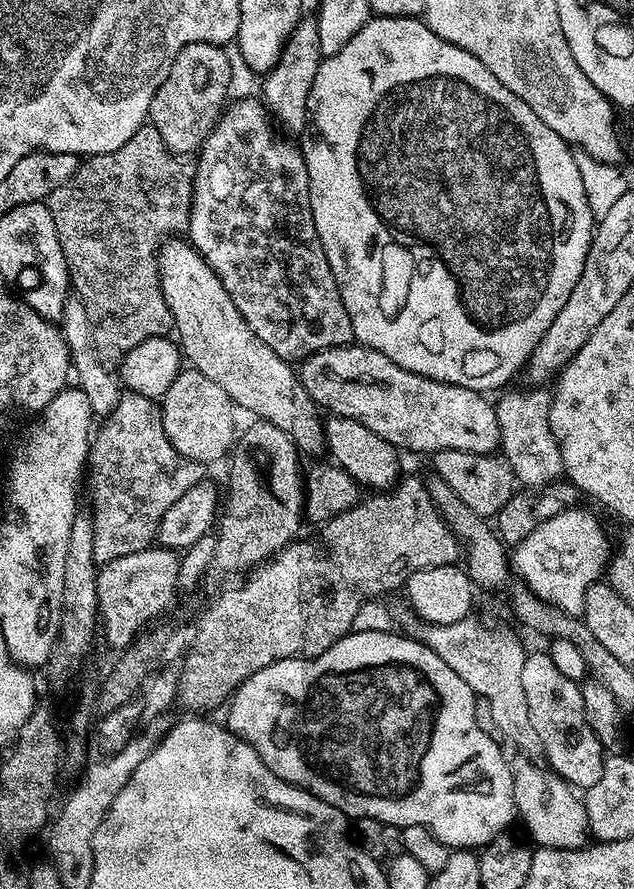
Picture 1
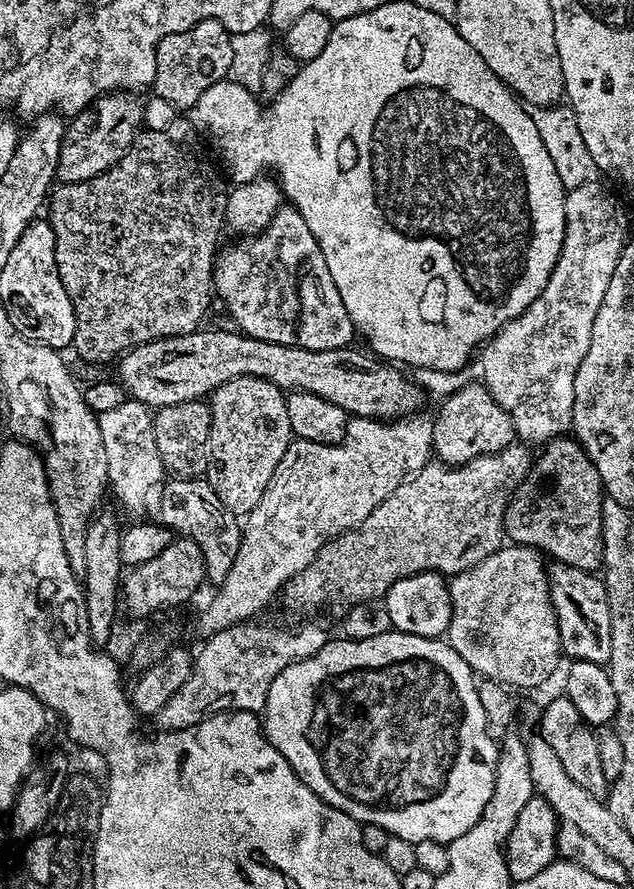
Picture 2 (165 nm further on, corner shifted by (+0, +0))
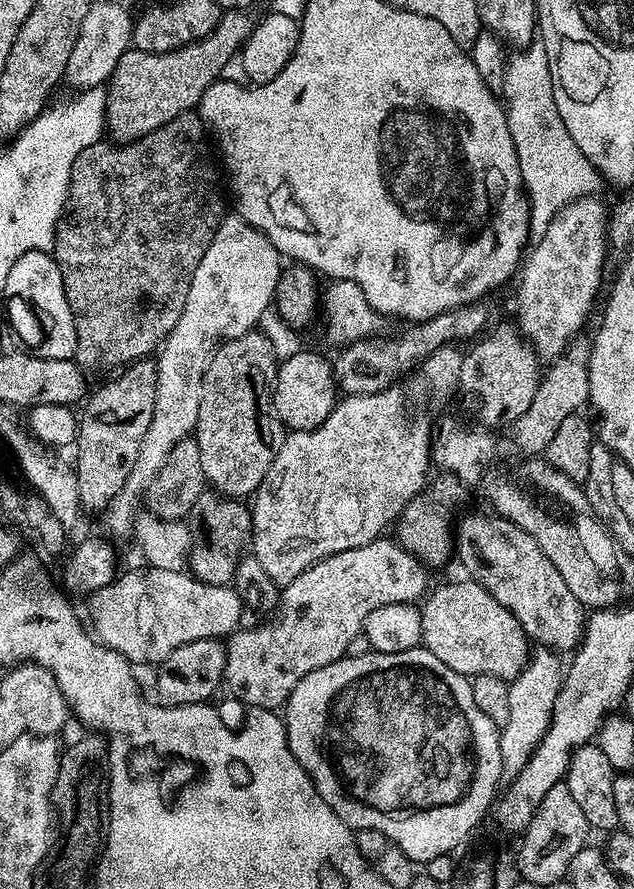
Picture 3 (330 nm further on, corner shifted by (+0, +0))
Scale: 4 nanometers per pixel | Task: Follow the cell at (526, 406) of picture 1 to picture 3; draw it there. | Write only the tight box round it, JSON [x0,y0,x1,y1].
[516,196,607,360]

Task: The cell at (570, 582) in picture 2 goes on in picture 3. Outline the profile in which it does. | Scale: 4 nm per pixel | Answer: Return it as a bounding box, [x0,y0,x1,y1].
[454,512,586,654]

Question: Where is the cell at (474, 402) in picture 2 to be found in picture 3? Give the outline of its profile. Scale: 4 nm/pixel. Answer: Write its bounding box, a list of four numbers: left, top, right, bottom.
[458,322,542,424]

